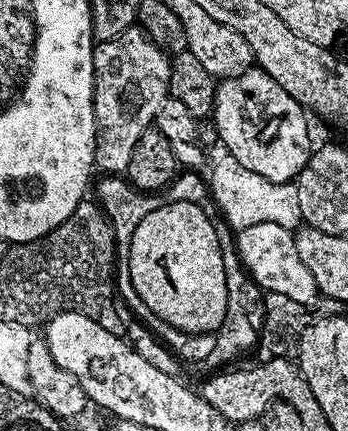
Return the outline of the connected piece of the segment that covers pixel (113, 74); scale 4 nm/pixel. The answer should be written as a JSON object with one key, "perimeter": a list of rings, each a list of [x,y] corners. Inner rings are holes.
{"perimeter":[[[139,26],[127,27],[118,37],[105,43],[97,42],[92,48],[94,61],[94,117],[96,118],[96,161],[104,173],[124,173],[130,165],[130,153],[134,153],[134,145],[138,145],[138,137],[155,124],[156,114],[170,98],[170,69],[172,61],[167,51],[140,30]]]}

